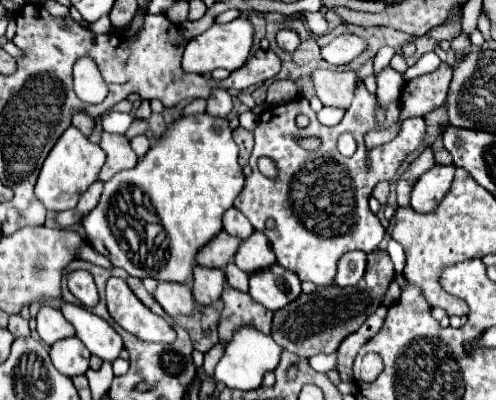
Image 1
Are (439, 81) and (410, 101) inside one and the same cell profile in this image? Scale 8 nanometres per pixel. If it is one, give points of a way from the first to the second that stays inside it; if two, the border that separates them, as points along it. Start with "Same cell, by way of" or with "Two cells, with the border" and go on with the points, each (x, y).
Same cell, by way of (424, 92)

